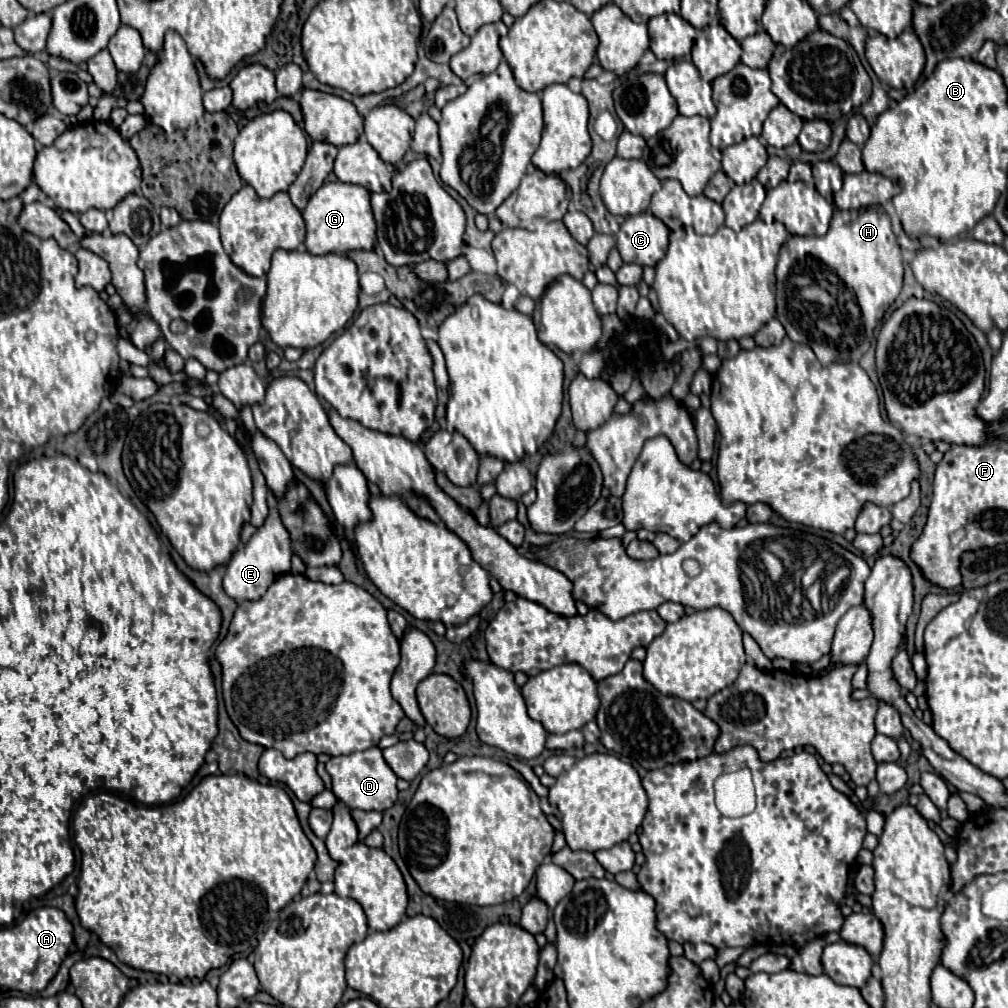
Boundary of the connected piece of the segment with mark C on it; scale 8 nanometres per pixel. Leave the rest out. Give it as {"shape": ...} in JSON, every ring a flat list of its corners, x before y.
{"shape":[[650,211,626,217,616,235,616,249,624,263,656,265,668,247,668,227]]}

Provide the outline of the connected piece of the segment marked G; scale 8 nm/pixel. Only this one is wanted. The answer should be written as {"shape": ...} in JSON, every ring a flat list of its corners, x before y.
{"shape":[[342,181,324,183,308,201,304,213,306,221,306,249,312,255,346,253,350,249,372,249,376,239,376,223,370,209,370,191,360,185]]}

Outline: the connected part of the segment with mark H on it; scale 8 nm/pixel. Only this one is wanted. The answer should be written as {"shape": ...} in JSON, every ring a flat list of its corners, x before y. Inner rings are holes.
{"shape":[[876,205,860,211,836,211,824,237,790,235,782,245,776,267,776,319,784,325,788,337,808,345,824,367,834,361,856,363,870,349,874,329,884,311,900,295,902,277,900,247,884,209],[822,275,826,275,826,285,834,285,836,301,846,305,824,309,802,299,800,289,812,283,820,285]]}

